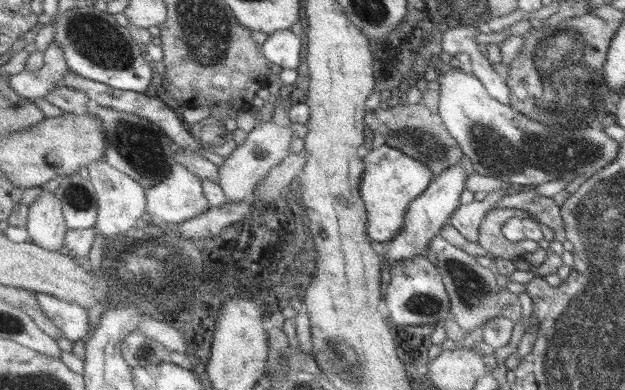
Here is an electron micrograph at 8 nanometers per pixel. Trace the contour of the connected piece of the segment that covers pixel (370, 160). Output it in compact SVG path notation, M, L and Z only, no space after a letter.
M391 146L373 148L363 159L363 177L359 192L366 206L367 238L389 243L403 229L406 210L433 180L431 170L419 160L413 160Z

